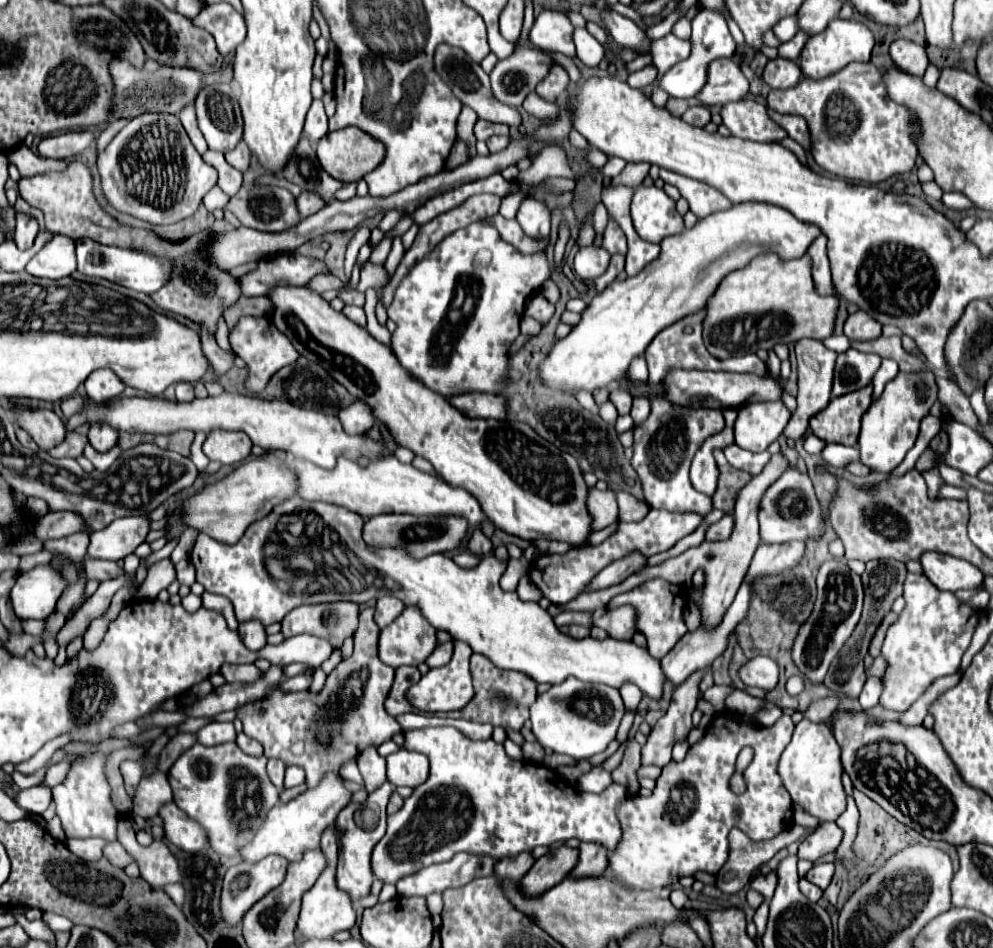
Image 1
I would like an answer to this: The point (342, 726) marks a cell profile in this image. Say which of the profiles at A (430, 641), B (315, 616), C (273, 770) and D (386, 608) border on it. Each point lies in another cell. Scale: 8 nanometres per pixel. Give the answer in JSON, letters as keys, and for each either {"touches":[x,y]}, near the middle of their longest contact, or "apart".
{"A":{"touches":[378,654]},"B":{"touches":[357,620]},"C":{"touches":[278,759]},"D":{"touches":[374,618]}}

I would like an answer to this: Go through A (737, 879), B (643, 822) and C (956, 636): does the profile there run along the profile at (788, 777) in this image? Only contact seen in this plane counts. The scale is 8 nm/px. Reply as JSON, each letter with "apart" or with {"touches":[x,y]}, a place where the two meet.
{"A":{"touches":[808,812]},"B":{"touches":[780,774]},"C":"apart"}

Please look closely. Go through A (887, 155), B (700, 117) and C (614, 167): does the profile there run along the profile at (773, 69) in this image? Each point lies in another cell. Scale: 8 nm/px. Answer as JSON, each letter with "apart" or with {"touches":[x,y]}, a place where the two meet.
{"A":{"touches":[789,87]},"B":"apart","C":"apart"}

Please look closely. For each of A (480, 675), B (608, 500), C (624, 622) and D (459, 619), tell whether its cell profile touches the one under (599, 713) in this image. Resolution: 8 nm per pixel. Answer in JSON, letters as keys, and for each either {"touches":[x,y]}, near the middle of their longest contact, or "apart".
{"A":{"touches":[531,705]},"B":"apart","C":"apart","D":{"touches":[586,682]}}

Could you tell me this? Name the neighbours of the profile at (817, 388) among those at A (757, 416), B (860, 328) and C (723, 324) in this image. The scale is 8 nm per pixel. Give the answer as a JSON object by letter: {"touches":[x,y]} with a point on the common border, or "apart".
{"A":{"touches":[787,423]},"B":"apart","C":{"touches":[809,338]}}

